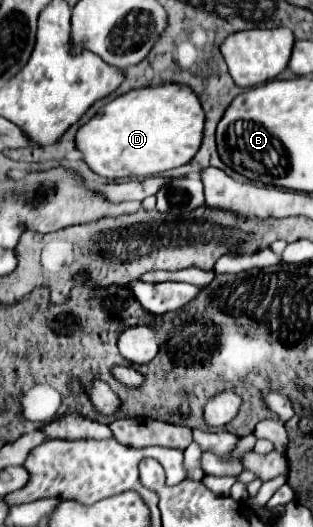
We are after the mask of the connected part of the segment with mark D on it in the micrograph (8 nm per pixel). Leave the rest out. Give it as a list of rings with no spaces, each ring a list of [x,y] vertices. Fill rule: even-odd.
[[[162,84],[148,86],[140,90],[130,90],[112,102],[108,102],[90,122],[86,122],[78,134],[76,144],[84,154],[84,162],[104,178],[134,178],[134,176],[154,176],[166,170],[188,164],[200,150],[204,136],[204,110],[198,96],[186,84]]]

